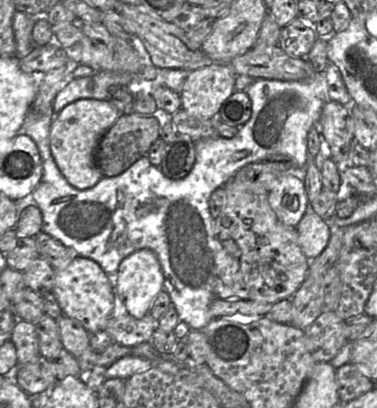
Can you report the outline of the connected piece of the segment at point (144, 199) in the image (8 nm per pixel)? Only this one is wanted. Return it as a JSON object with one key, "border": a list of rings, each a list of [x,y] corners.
{"border":[[[314,72],[313,74],[303,80],[278,80],[278,79],[255,79],[255,81],[246,90],[252,103],[252,114],[250,119],[240,127],[239,132],[233,138],[223,138],[221,136],[206,138],[195,142],[196,160],[189,172],[189,174],[183,179],[171,180],[164,176],[159,167],[152,165],[146,156],[141,157],[135,163],[133,163],[123,173],[114,177],[102,177],[100,181],[93,187],[85,190],[78,190],[71,186],[65,177],[57,167],[50,150],[50,128],[52,120],[49,120],[47,113],[44,113],[40,119],[35,122],[29,123],[25,129],[23,125],[20,129],[20,134],[27,134],[37,145],[41,159],[42,159],[42,177],[32,193],[33,203],[39,207],[42,213],[42,232],[52,236],[53,238],[60,241],[64,246],[69,248],[75,255],[89,258],[98,263],[101,268],[110,276],[114,276],[117,273],[121,261],[132,254],[133,252],[140,249],[152,250],[160,263],[163,275],[164,275],[164,290],[169,294],[172,305],[178,313],[180,321],[188,324],[191,330],[203,330],[207,324],[213,319],[213,313],[211,311],[211,302],[215,298],[213,292],[213,273],[214,273],[214,261],[213,261],[213,222],[209,210],[209,198],[213,191],[224,185],[231,180],[236,173],[244,166],[262,161],[290,161],[297,168],[304,169],[308,162],[308,132],[312,126],[319,122],[321,117],[322,109],[325,103],[330,101],[328,84],[326,80],[326,72]]]}

